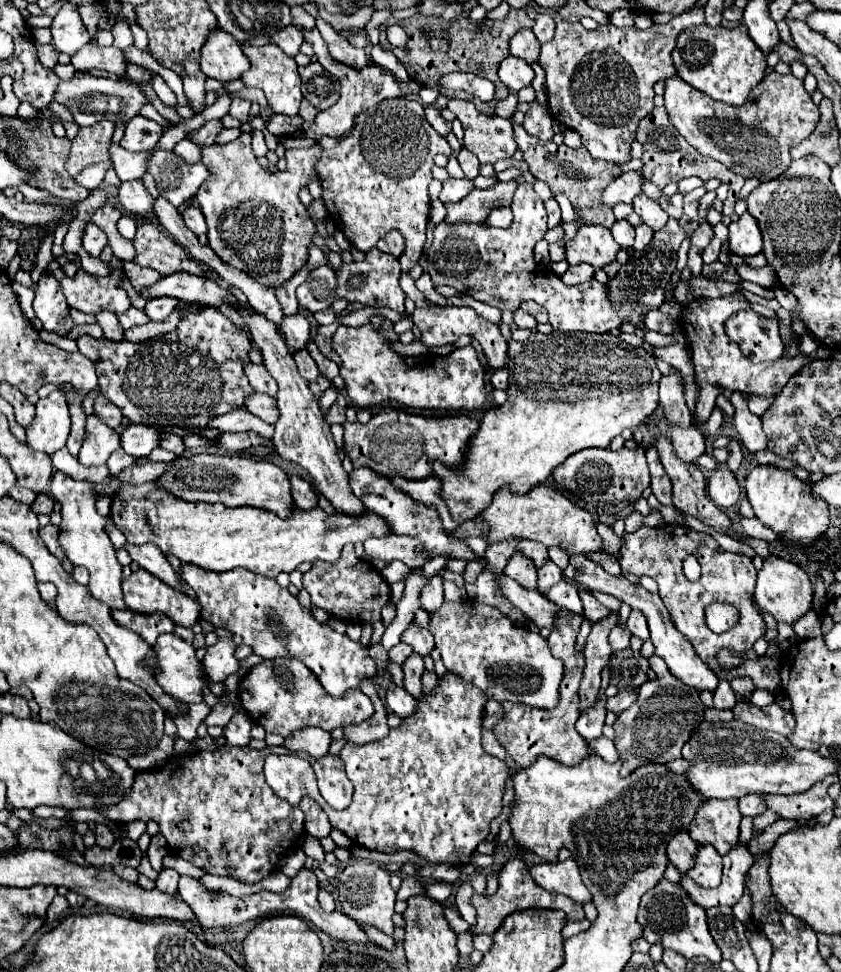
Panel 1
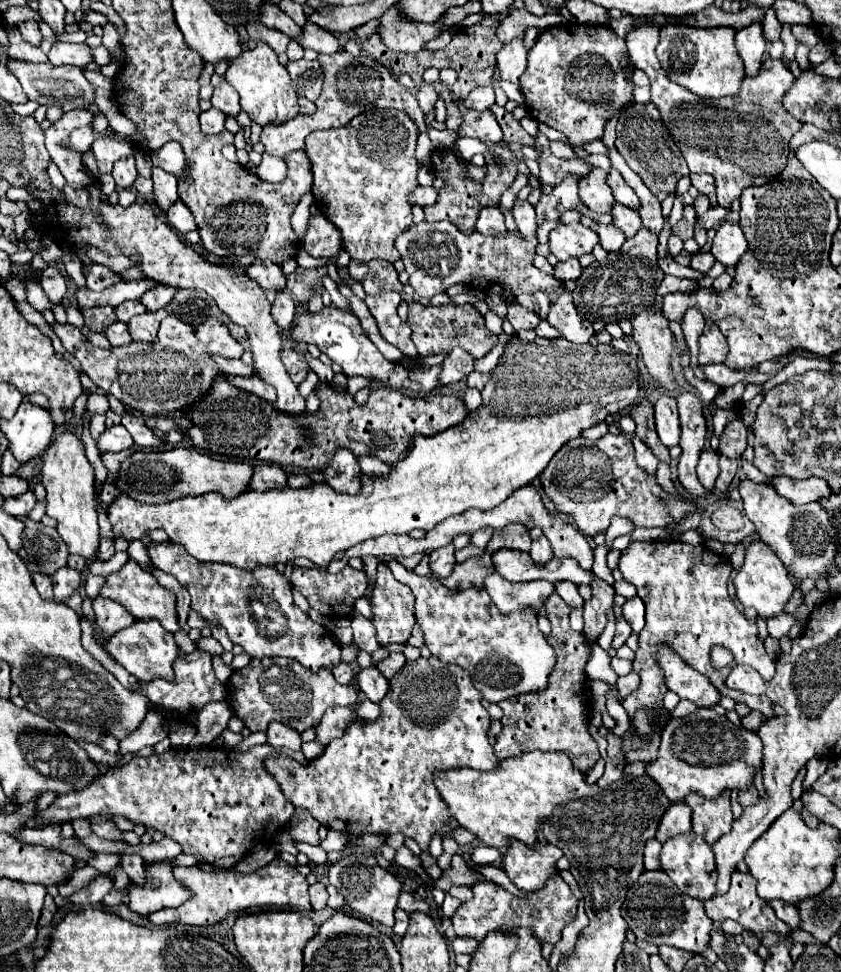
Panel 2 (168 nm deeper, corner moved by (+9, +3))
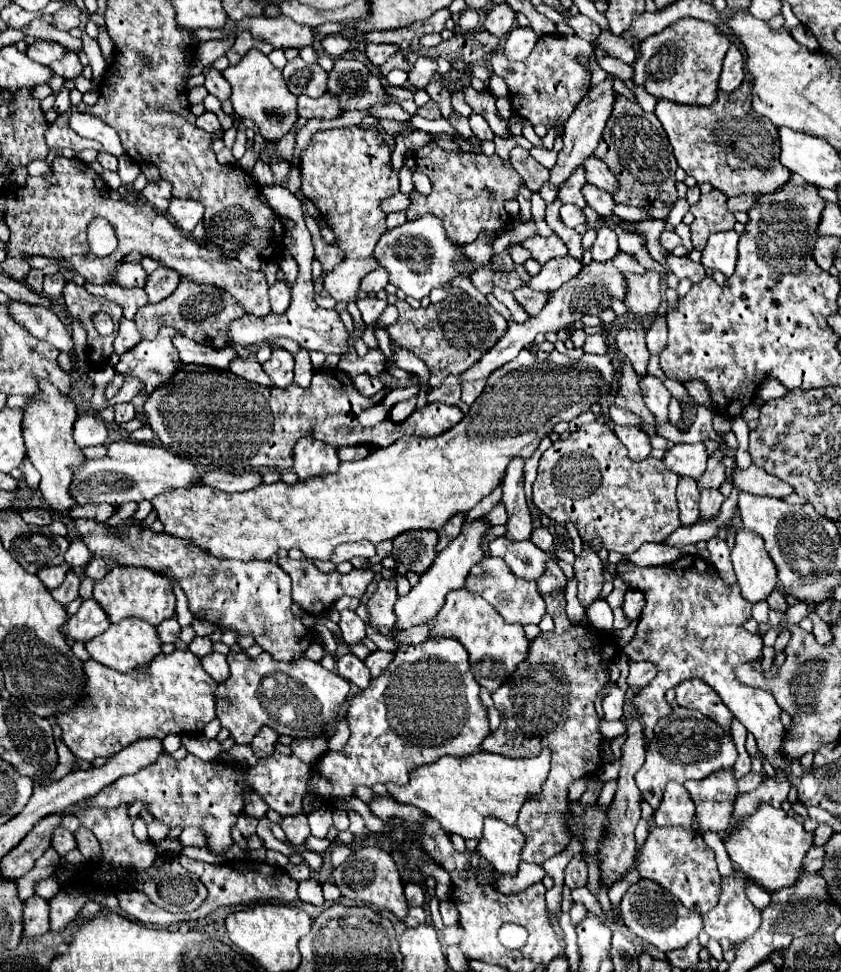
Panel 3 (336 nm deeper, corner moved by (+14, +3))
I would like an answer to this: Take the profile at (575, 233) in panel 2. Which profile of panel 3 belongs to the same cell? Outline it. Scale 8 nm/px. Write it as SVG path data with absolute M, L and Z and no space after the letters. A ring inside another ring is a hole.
M550 235L550 237L528 237L520 243L524 249L528 249L532 253L532 259L538 261L540 265L544 265L546 261L550 261L552 257L562 257L568 253L566 245L560 241L558 235Z

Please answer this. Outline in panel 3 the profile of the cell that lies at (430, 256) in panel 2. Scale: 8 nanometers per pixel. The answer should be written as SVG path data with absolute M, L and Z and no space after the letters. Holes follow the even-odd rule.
M432 213L416 221L408 221L392 231L386 231L374 247L374 257L378 265L388 271L390 285L398 287L400 291L414 299L430 295L432 289L444 287L452 277L458 275L454 271L454 261L458 259L458 253L460 253L458 245L448 241L442 223Z

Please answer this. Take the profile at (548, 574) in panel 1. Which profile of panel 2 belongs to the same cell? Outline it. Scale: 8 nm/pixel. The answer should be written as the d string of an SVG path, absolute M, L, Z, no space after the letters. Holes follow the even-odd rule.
M541 535L537 541L533 541L529 555L533 557L533 561L537 561L537 565L545 565L547 561L551 561L553 559L553 553L551 553L549 541Z

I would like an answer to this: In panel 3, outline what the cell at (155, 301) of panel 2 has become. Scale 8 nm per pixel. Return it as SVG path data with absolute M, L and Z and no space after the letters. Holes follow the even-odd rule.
M168 267L156 269L148 277L148 283L144 287L144 291L148 293L148 301L150 303L158 303L158 301L166 299L168 295L174 293L174 289L178 287L178 283L180 283L180 275L172 273L172 269L168 269Z

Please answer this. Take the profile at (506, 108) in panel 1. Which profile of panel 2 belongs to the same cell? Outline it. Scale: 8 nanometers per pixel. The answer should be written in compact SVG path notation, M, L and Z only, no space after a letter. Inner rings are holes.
M477 87L469 93L469 97L465 99L465 105L469 109L477 109L477 111L489 111L495 105L495 91L493 87Z

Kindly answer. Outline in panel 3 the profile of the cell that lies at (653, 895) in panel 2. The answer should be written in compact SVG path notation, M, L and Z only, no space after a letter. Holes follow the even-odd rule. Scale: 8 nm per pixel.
M638 881L636 885L632 885L626 891L620 909L622 909L624 925L636 937L640 937L642 941L654 945L658 951L664 951L664 953L688 945L702 931L702 917L694 911L684 909L672 893L668 893L658 883L652 883L652 881Z

